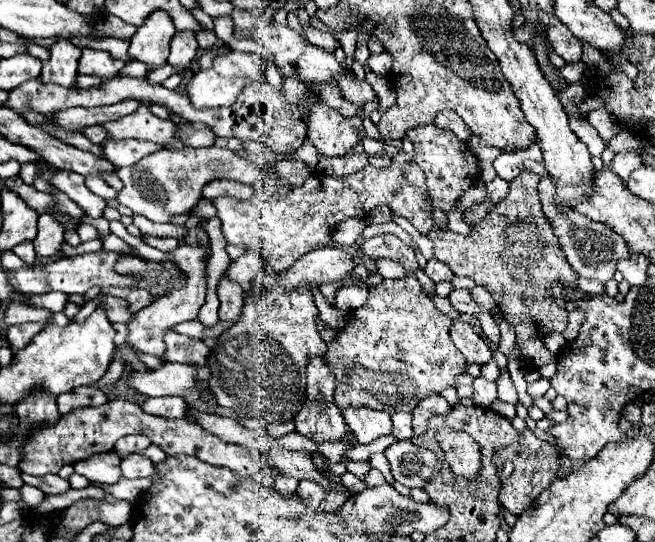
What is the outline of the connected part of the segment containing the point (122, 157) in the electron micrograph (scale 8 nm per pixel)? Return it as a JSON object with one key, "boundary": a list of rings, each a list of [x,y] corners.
{"boundary":[[[108,139],[108,141],[102,141],[100,147],[102,147],[102,155],[110,163],[114,163],[116,167],[136,165],[148,153],[154,153],[154,151],[162,149],[162,147],[152,145],[148,141],[126,141],[126,139],[120,139],[120,141]]]}

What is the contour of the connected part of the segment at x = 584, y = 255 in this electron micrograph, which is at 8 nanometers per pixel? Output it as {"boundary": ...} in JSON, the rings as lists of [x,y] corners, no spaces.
{"boundary":[[[544,175],[538,183],[538,195],[540,195],[540,201],[542,201],[544,213],[550,217],[554,233],[556,233],[562,249],[566,251],[568,263],[572,265],[572,269],[578,275],[588,277],[588,279],[598,279],[600,283],[606,283],[608,279],[614,277],[616,263],[620,259],[628,259],[630,257],[628,243],[610,225],[592,221],[586,215],[580,215],[576,211],[572,211],[572,213],[556,213],[556,204],[554,203],[555,192],[555,183],[550,177]]]}

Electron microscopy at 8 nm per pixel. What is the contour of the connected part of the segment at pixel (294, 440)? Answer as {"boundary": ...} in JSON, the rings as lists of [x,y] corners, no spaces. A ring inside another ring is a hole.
{"boundary":[[[297,432],[283,435],[278,439],[278,442],[287,449],[304,450],[310,453],[314,453],[314,451],[317,452],[317,444]]]}

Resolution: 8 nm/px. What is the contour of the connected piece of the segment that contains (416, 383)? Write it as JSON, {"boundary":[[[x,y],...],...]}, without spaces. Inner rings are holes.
{"boundary":[[[412,273],[404,279],[384,279],[382,285],[372,287],[370,299],[350,313],[346,327],[336,333],[324,357],[338,377],[334,401],[340,411],[348,407],[366,407],[376,411],[386,409],[390,415],[394,411],[412,411],[424,397],[440,393],[444,387],[456,387],[454,377],[464,373],[466,365],[464,355],[452,345],[452,339],[448,337],[448,317],[434,307]]]}

